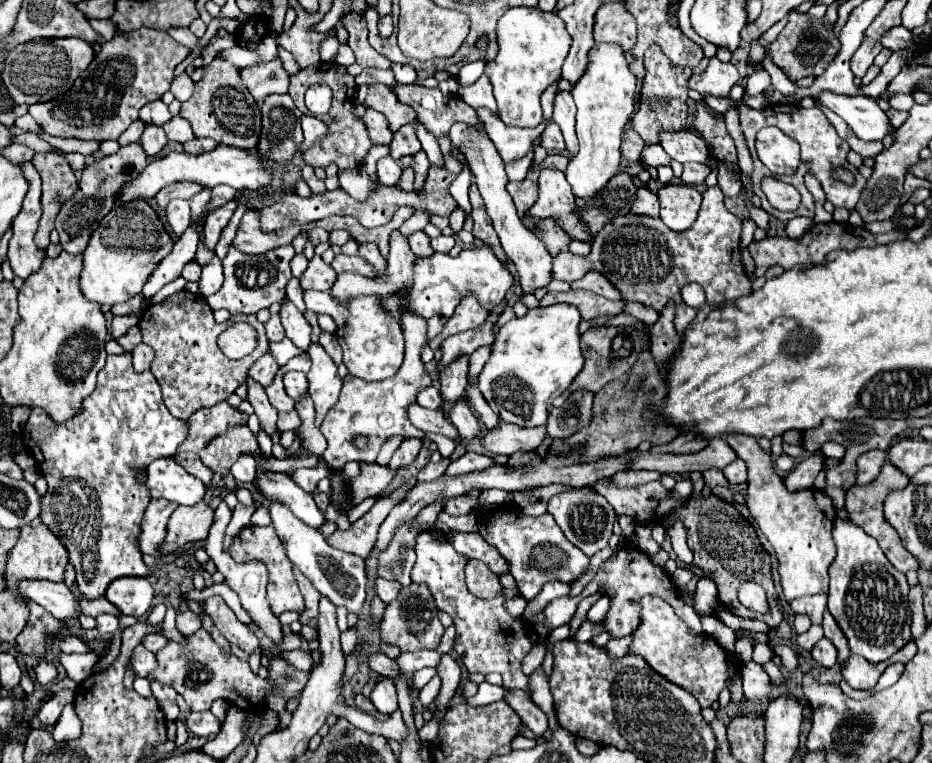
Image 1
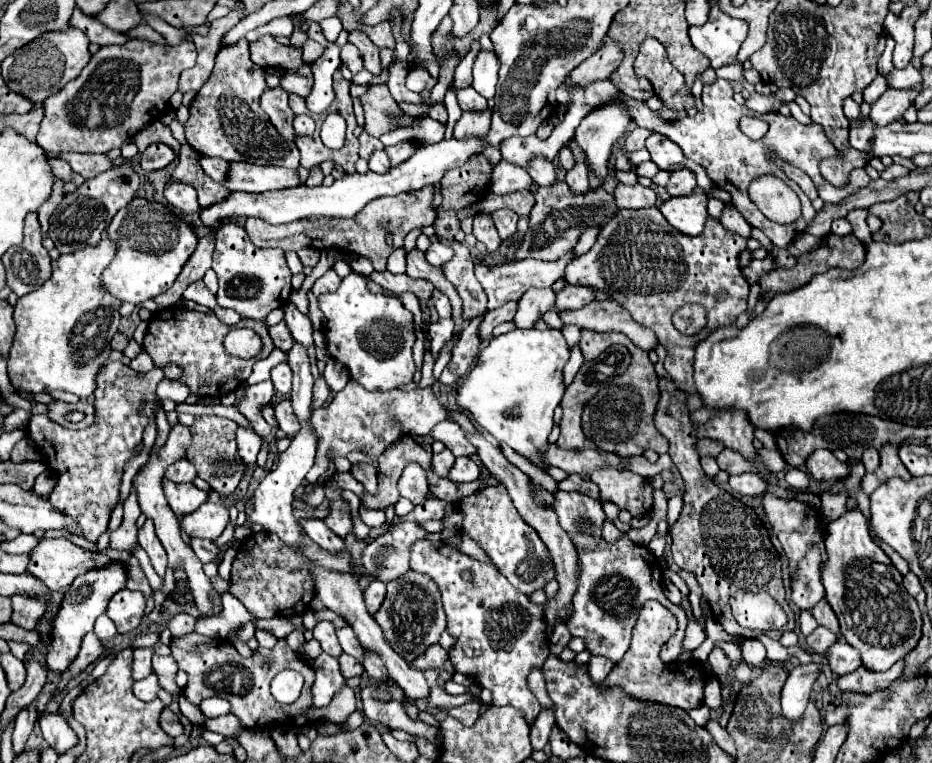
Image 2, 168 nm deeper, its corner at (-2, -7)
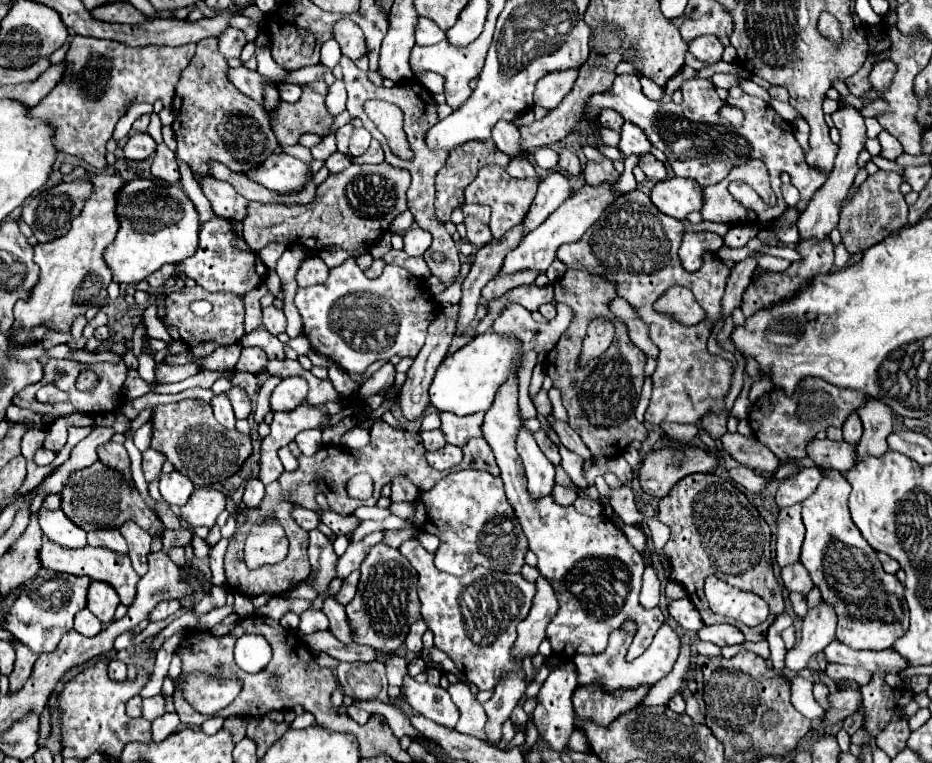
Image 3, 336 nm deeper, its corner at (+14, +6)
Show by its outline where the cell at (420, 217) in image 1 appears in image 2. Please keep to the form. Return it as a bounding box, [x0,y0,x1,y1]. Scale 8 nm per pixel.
[386,249,406,273]

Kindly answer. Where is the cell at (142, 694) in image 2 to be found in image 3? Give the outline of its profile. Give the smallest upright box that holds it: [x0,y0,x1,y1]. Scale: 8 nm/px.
[108,660,128,682]

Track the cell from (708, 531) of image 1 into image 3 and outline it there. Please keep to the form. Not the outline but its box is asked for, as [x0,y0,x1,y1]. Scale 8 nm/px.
[658,474,784,640]

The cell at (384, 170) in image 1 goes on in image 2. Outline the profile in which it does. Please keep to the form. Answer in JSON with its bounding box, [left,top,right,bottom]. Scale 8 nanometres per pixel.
[368,151,390,173]

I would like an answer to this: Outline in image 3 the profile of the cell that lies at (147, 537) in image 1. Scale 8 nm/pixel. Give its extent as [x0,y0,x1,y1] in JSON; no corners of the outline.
[120,522,152,576]

